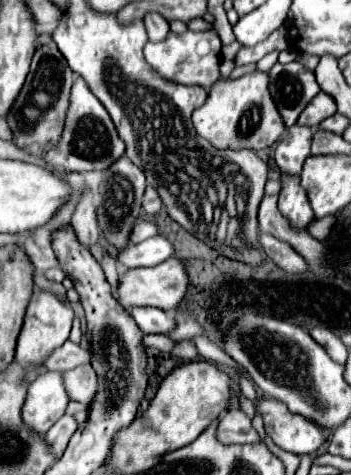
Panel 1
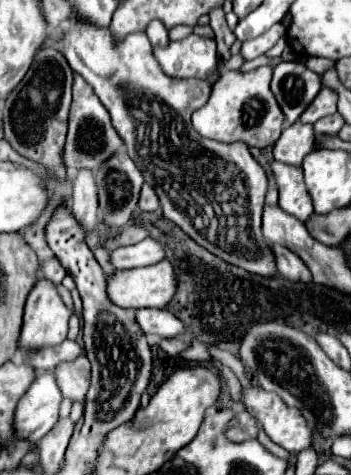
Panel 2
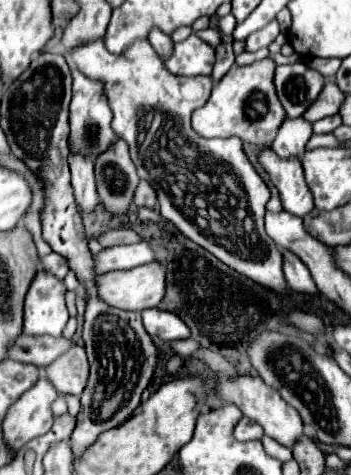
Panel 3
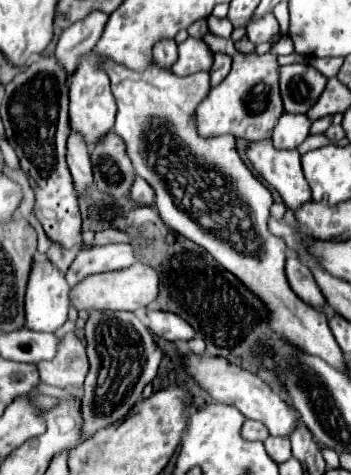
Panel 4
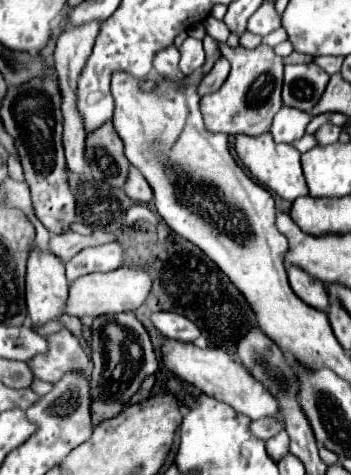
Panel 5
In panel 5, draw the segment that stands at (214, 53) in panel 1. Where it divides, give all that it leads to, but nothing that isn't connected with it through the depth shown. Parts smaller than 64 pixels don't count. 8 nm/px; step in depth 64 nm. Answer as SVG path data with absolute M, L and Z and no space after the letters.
M186 38L184 44L180 46L180 70L184 74L192 74L196 68L204 64L204 48L202 40L196 38Z

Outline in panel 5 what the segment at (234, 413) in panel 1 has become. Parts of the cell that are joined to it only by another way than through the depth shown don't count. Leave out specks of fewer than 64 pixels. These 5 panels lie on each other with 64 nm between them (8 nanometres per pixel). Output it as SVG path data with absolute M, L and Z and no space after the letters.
M260 418L260 420L256 420L256 422L250 424L252 434L258 436L258 438L262 438L262 440L268 440L268 438L276 436L278 432L282 432L282 428L284 426L278 424L276 420L272 420L272 418Z

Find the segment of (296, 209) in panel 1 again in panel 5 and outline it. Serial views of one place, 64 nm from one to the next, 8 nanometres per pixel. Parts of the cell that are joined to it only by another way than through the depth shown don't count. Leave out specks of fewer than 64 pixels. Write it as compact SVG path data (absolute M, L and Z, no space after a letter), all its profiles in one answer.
M236 134L234 136L234 150L240 166L244 166L266 190L276 192L284 200L292 202L298 196L306 196L306 180L302 176L300 168L300 152L292 144L278 144L274 142L272 134L260 134L260 136L246 136L246 134Z

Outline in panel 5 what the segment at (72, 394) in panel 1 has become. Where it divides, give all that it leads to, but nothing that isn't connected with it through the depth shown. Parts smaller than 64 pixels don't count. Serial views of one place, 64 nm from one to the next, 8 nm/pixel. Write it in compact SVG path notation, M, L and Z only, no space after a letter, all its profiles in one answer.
M66 328L46 336L46 340L48 352L28 360L28 366L36 378L54 384L60 376L64 376L64 372L82 372L88 368L88 356L80 348L78 338Z

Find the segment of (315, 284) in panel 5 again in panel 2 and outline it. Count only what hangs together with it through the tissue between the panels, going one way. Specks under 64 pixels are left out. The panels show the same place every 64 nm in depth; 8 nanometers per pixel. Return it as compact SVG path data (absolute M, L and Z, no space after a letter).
M272 246L276 252L276 264L278 264L278 272L290 280L290 282L302 282L302 284L310 284L312 282L312 274L308 272L306 264L290 250L282 248L282 246Z

